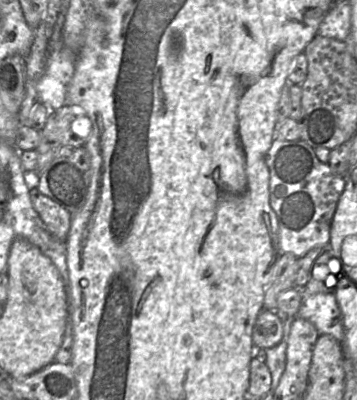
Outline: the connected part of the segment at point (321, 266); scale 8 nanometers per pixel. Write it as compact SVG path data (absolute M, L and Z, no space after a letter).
M325 248L313 264L313 267L311 269L311 278L309 282L304 288L298 289L306 289L306 291L310 293L323 293L323 292L335 293L340 271L341 271L340 261L333 255L329 248Z

